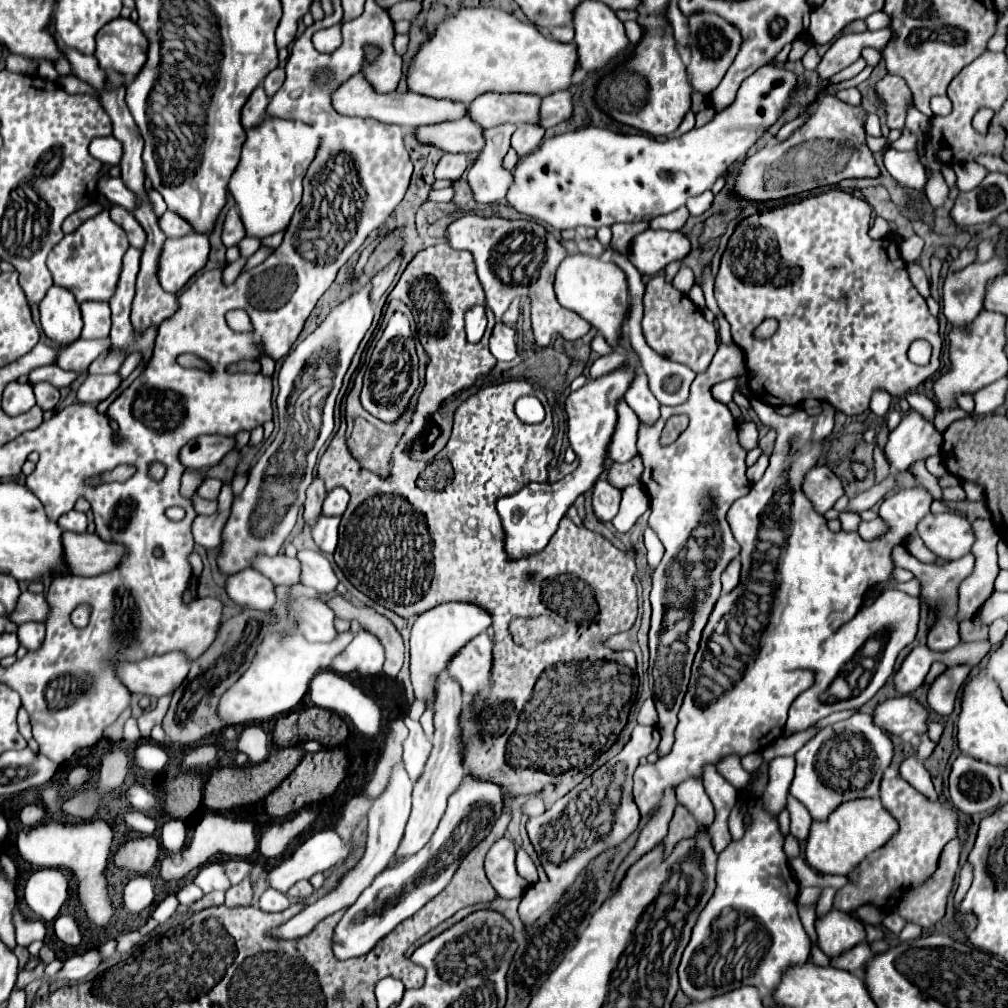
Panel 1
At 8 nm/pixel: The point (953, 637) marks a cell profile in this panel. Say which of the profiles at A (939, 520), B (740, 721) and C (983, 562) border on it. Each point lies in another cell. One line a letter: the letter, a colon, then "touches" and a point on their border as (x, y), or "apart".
A: touches (956, 558)
B: touches (891, 554)
C: touches (961, 582)

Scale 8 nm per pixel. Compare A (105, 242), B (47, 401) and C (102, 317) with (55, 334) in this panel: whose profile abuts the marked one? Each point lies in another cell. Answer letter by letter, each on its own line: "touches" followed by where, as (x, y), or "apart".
A: touches (68, 289)
B: apart
C: touches (82, 320)

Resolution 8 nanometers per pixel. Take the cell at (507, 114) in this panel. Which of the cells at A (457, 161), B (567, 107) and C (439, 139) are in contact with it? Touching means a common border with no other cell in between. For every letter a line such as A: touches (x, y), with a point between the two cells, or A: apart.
A: apart
B: touches (539, 111)
C: touches (476, 123)

